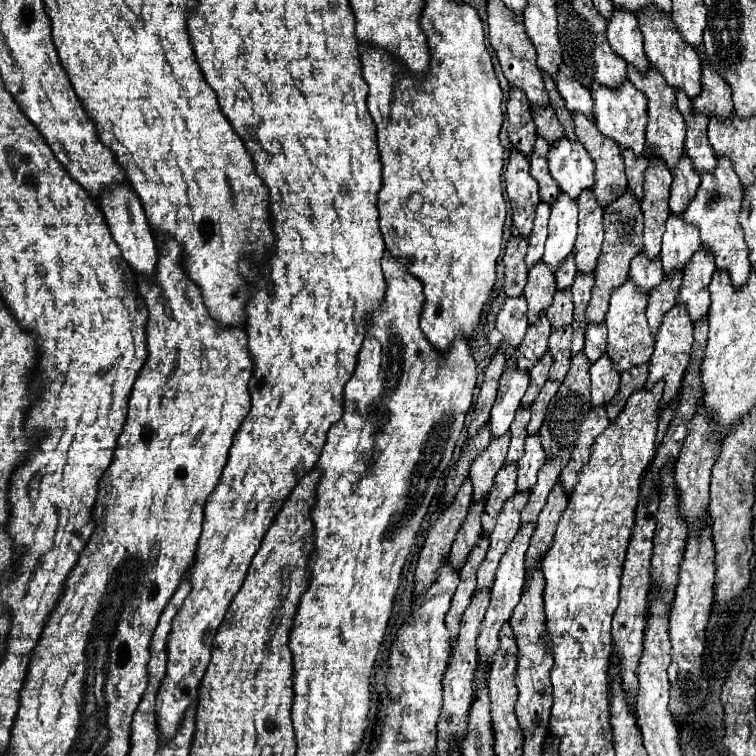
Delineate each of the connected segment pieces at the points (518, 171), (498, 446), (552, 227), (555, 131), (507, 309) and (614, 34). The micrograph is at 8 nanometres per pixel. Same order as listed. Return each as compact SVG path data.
M510 151L510 161L504 173L506 179L506 193L512 205L512 219L520 235L528 237L532 231L532 221L536 213L536 205L540 203L538 197L538 183L528 173L528 157L520 151Z
M506 433L504 437L492 439L490 445L488 445L488 447L476 457L476 461L472 463L470 481L472 481L472 485L474 485L474 501L486 499L488 489L492 487L494 475L498 473L498 469L502 467L504 459L506 459L508 441L510 441L510 433Z
M560 193L552 203L546 251L542 257L552 271L556 271L558 265L564 261L564 257L574 249L576 227L578 227L576 201L566 193Z
M550 105L546 107L532 107L532 115L534 115L534 123L536 123L536 131L540 137L544 137L546 141L556 141L564 135L562 125L558 123L558 117L554 113L554 109Z
M506 297L496 315L496 329L504 335L504 343L518 347L526 329L526 301L524 297Z
M614 9L608 19L608 41L616 55L620 55L626 63L632 63L638 71L648 69L648 59L642 47L642 33L638 27L638 19L628 9Z

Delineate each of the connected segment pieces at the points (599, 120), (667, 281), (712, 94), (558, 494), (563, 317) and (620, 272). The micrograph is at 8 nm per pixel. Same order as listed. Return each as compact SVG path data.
M628 79L618 85L616 89L610 89L606 85L592 85L592 99L594 99L594 117L596 125L602 131L602 135L614 139L622 149L632 149L636 155L644 153L646 143L646 95L640 93Z
M676 271L672 275L664 277L664 281L656 289L652 289L650 299L648 299L648 311L646 311L648 325L650 325L652 333L658 331L664 313L670 311L672 305L676 303L680 283L682 283L682 271Z
M708 61L702 65L702 91L700 91L700 97L692 99L692 105L700 113L720 115L720 117L728 117L734 111L730 85L724 81L724 77L720 77L716 73L716 69Z
M558 481L552 487L552 493L548 495L548 501L546 501L544 509L538 515L538 525L536 525L536 531L530 539L530 547L528 547L528 553L526 553L526 569L538 565L542 561L544 553L550 549L550 545L554 541L554 531L556 531L558 519L566 509L568 497L564 493L566 491L564 491L562 483Z
M562 289L554 295L552 305L546 309L546 317L550 319L552 327L566 327L572 323L572 293L570 289Z
M624 191L616 201L612 201L604 209L604 243L602 243L602 253L598 257L596 265L596 285L592 289L592 299L586 307L586 319L602 323L606 317L608 309L608 297L610 291L616 289L616 285L622 285L628 279L628 269L630 261L642 251L642 209L640 201L630 191Z

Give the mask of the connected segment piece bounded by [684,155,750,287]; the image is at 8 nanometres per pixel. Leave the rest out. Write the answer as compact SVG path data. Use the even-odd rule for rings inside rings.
M718 157L718 165L712 173L700 173L702 181L696 191L696 197L688 203L688 209L684 211L684 221L690 221L700 229L702 243L710 249L710 253L716 259L718 269L726 269L730 273L730 279L734 287L740 287L748 281L750 275L750 261L748 261L748 247L744 241L744 231L738 223L740 203L742 203L742 183L732 169L732 161L728 157Z

